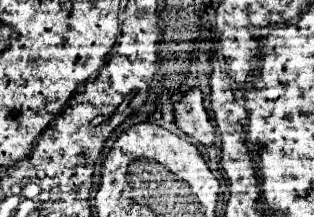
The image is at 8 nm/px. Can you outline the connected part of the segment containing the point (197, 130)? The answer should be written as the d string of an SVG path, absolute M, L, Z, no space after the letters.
M192 86L182 90L182 100L174 104L174 120L184 134L194 138L194 142L204 146L212 146L216 142L214 126L206 114L200 88Z

